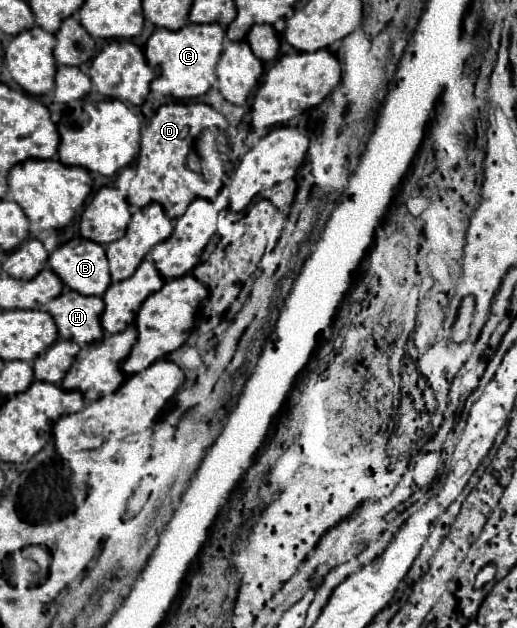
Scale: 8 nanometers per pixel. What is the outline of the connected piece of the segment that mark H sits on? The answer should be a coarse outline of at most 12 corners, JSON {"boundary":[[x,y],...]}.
{"boundary":[[64,288],[46,302],[58,336],[88,344],[102,334],[100,296]]}

